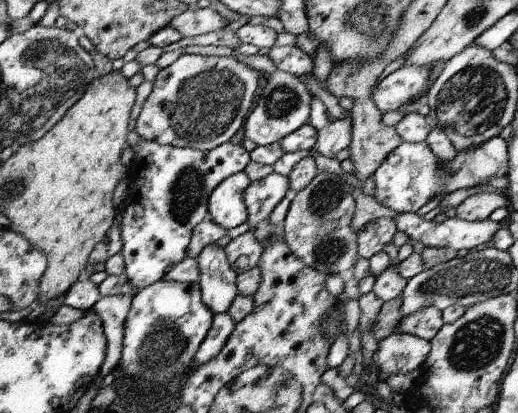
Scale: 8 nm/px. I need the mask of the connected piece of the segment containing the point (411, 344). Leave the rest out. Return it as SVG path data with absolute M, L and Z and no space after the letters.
M398 332L390 334L378 343L377 350L374 352L372 359L372 368L378 369L383 378L391 374L400 372L407 374L414 371L414 369L424 363L424 360L428 357L431 350L431 342L428 340L410 334L399 334Z

